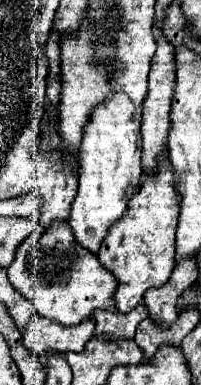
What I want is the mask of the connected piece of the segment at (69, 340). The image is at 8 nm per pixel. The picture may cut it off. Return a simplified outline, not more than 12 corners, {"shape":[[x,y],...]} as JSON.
{"shape":[[33,315],[23,337],[39,363],[51,353],[81,353],[93,319],[63,327]]}

